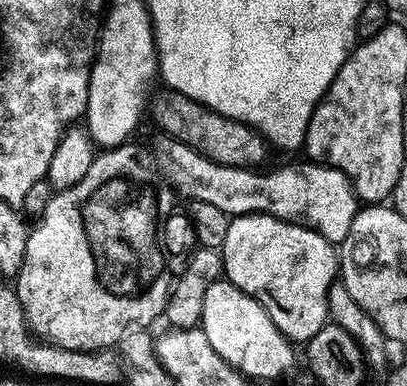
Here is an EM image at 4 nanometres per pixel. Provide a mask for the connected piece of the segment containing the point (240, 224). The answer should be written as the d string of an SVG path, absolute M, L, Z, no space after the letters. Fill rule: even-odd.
M239 215L230 220L220 254L222 269L228 282L258 302L266 310L268 317L272 317L276 329L280 329L280 333L287 339L295 344L305 345L312 337L316 337L316 333L320 333L322 327L327 326L326 295L340 275L339 252L335 244L320 237L320 233L271 215Z

